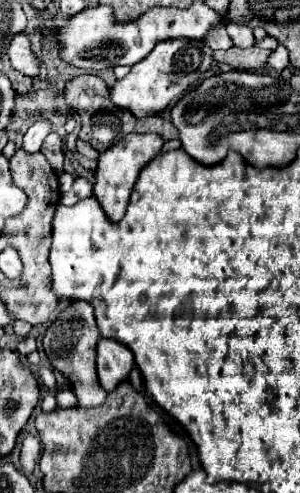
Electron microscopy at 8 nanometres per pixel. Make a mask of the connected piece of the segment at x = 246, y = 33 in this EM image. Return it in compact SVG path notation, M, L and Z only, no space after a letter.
M229 22L227 24L227 32L233 40L233 44L237 48L249 48L255 44L255 38L253 38L253 30L247 26L247 24L239 24L239 22Z

